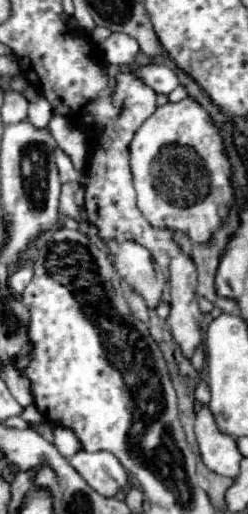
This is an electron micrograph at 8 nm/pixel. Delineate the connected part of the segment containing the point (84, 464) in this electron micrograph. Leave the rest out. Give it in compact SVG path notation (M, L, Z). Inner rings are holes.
M82 449L82 451L78 451L70 459L70 465L100 495L114 497L120 489L124 489L128 485L128 473L126 473L126 469L108 451L88 453L88 451Z

